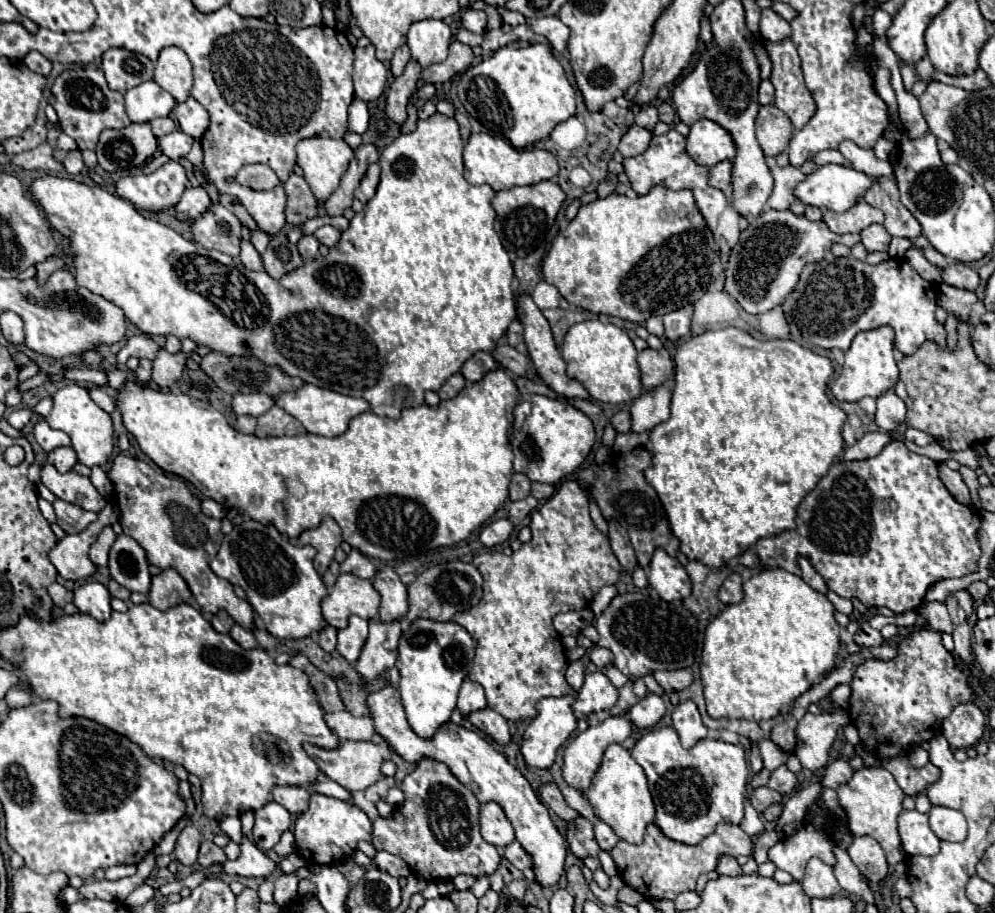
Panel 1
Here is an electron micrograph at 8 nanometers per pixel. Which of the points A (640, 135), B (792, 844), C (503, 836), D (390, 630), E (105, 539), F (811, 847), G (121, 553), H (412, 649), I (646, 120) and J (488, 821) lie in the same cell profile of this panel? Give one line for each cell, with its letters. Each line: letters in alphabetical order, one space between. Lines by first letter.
A
B F
C J
D
E
G
H
I

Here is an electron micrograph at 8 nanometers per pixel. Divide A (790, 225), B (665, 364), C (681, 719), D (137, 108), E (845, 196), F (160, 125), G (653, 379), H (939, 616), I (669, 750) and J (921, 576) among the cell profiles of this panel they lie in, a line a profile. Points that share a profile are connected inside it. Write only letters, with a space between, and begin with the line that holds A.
A
B G
C
D
E
F
H
I
J

